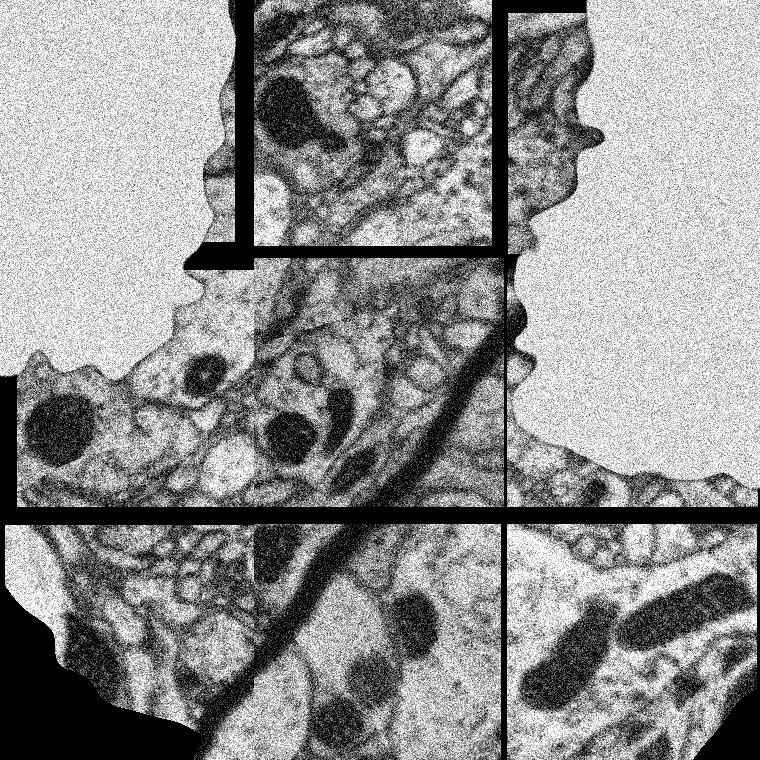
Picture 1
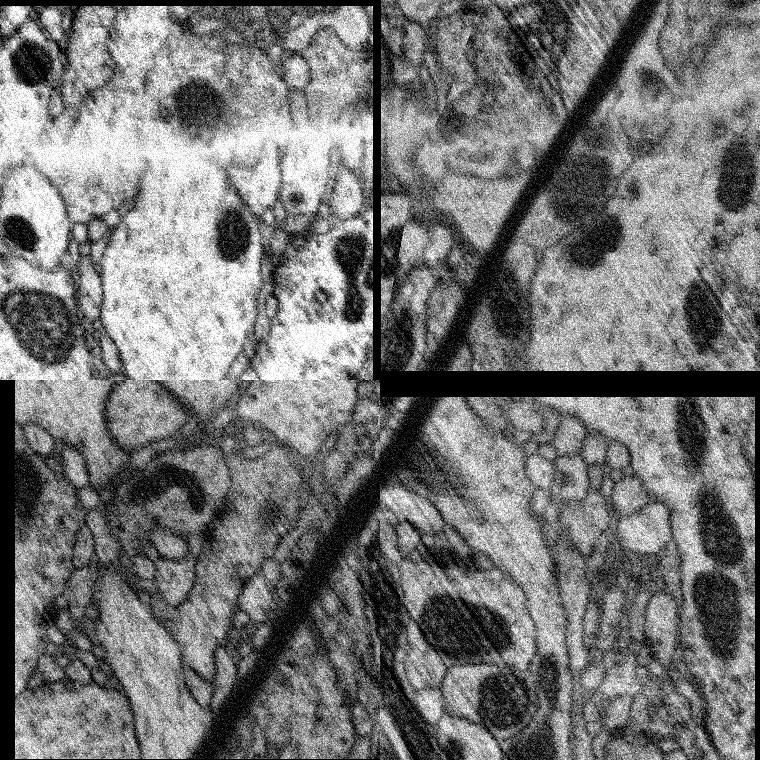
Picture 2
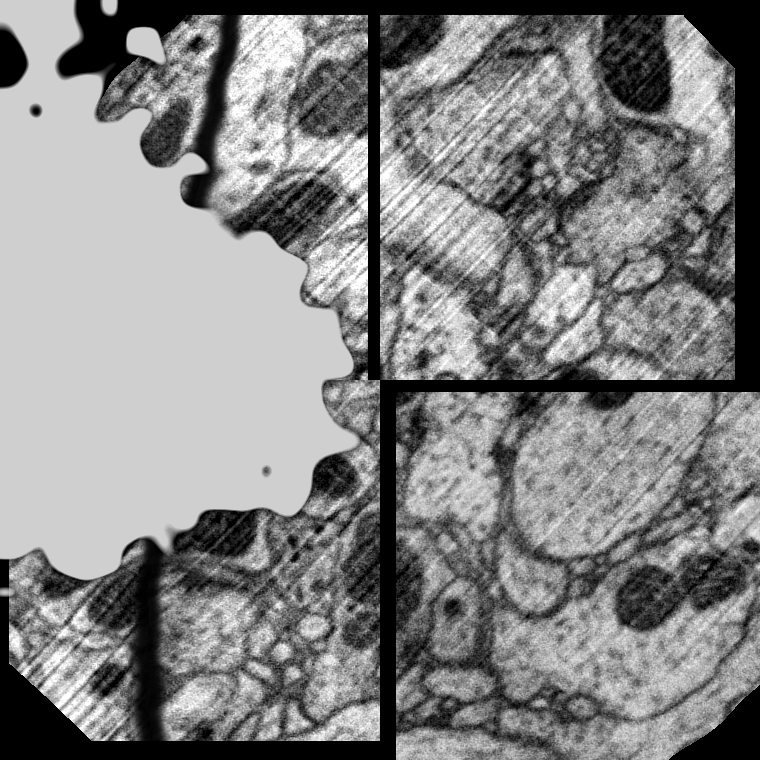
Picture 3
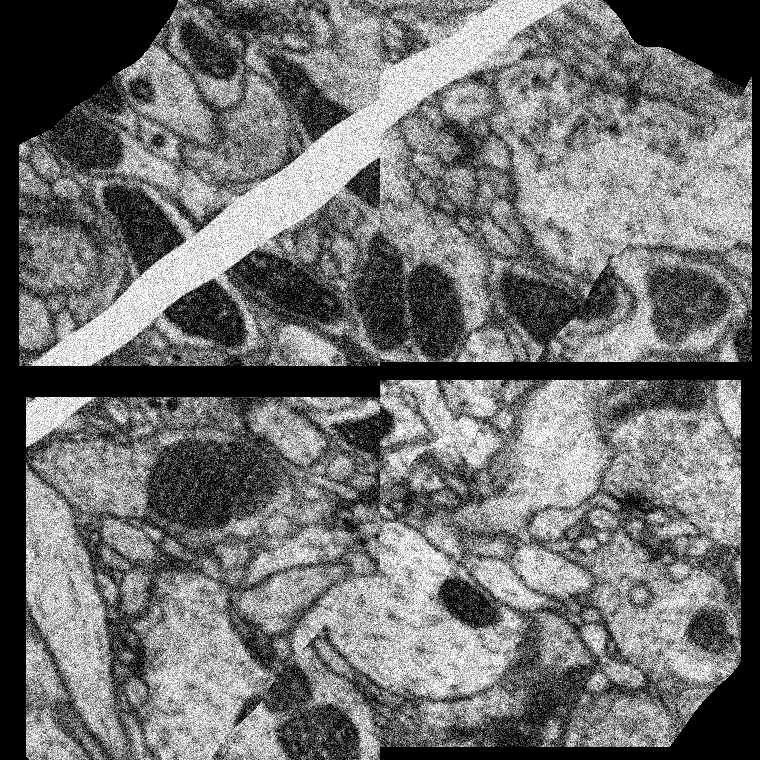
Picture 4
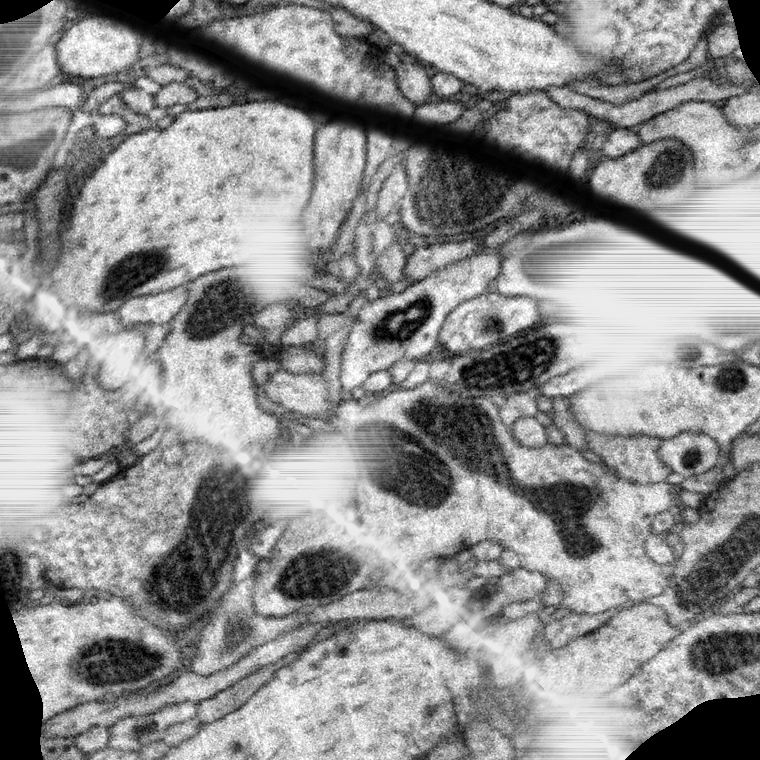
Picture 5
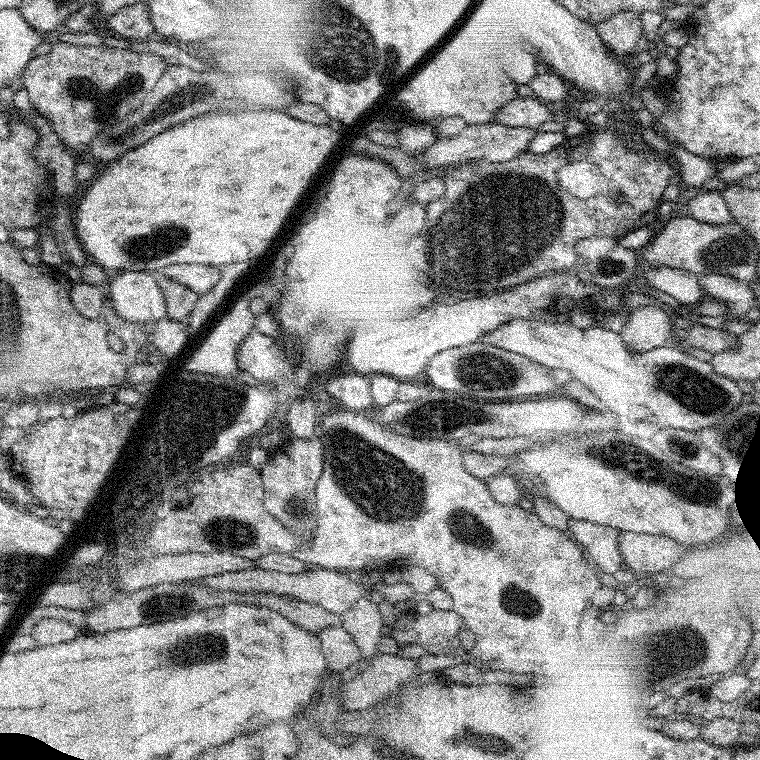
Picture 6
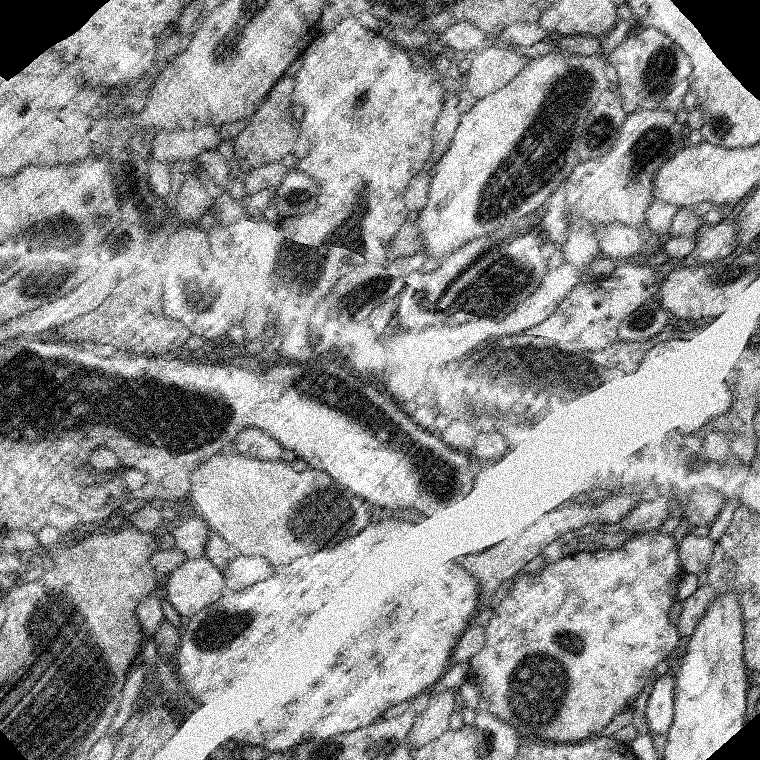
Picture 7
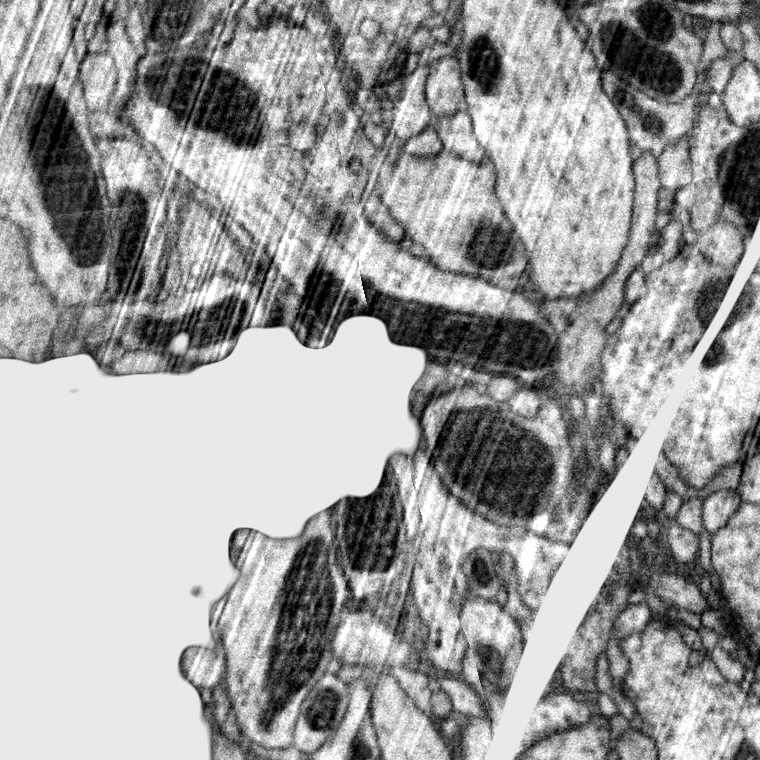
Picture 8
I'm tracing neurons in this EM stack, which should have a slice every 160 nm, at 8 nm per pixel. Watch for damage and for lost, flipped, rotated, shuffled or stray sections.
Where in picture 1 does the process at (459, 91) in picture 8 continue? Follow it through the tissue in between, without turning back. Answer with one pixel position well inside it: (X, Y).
(232, 462)

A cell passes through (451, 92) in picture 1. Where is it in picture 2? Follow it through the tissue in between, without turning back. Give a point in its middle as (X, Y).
(224, 664)

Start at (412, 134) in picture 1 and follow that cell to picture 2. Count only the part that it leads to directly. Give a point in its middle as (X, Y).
(254, 598)

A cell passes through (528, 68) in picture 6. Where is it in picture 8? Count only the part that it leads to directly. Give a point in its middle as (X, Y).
(718, 509)

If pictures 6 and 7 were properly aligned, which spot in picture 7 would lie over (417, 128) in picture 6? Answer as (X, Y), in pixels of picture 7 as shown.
(564, 549)

